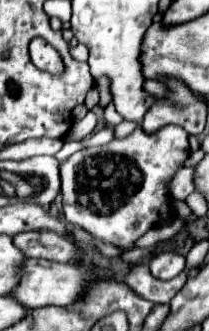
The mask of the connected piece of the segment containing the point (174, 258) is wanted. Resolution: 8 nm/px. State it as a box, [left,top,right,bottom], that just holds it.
[149,252,185,280]

